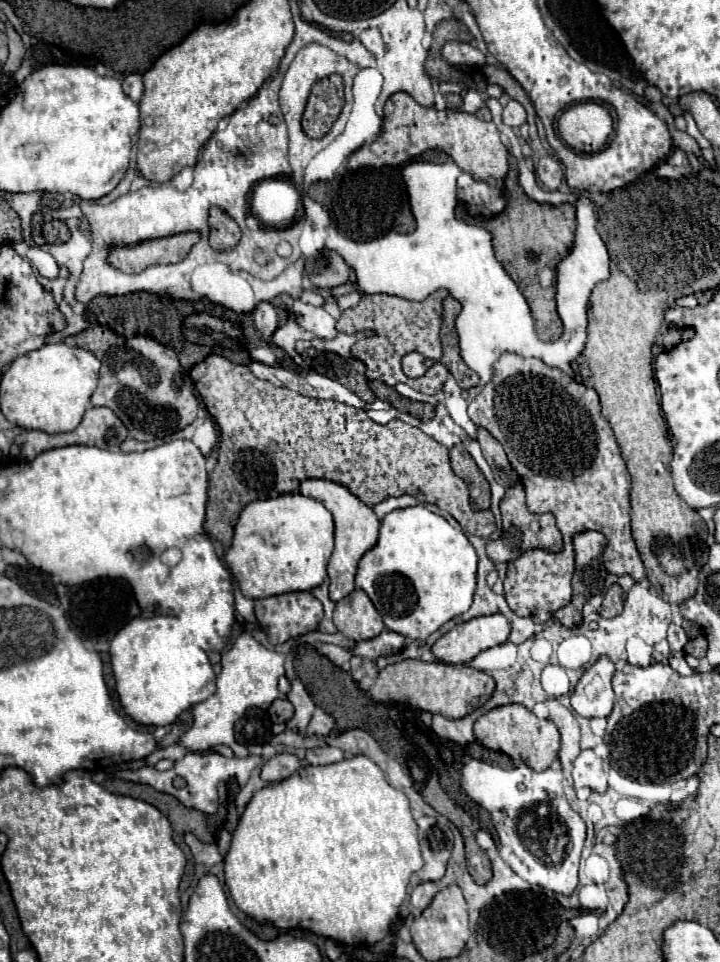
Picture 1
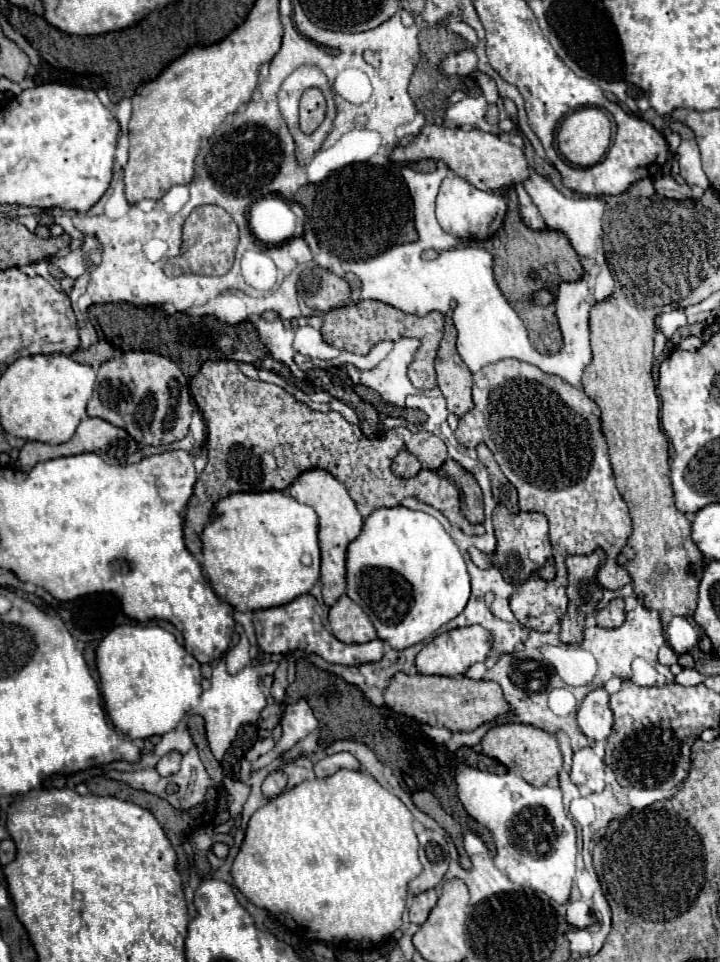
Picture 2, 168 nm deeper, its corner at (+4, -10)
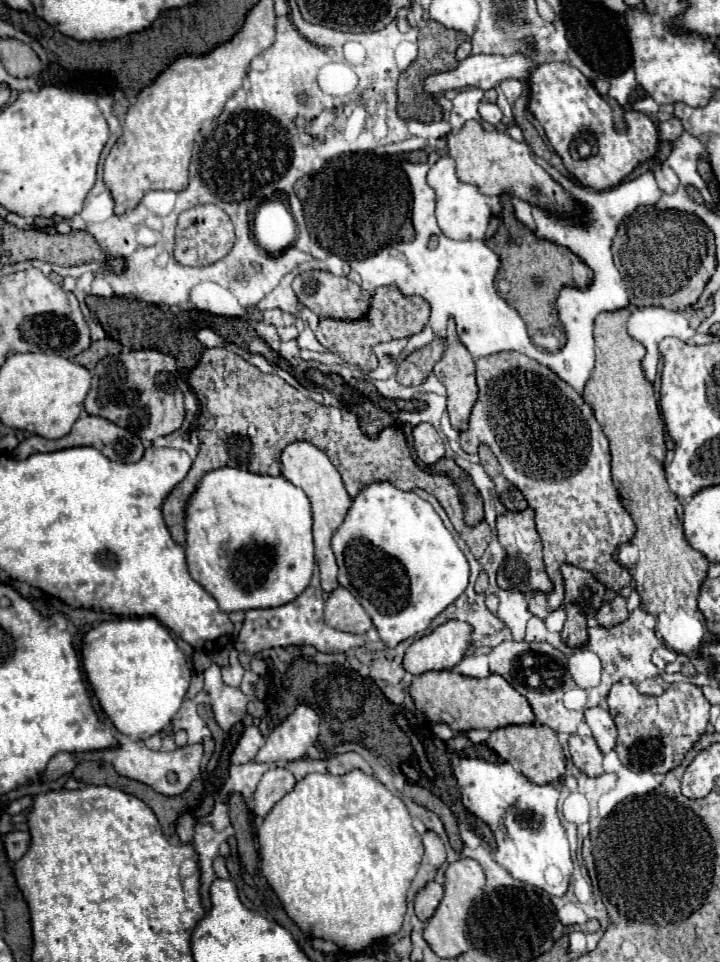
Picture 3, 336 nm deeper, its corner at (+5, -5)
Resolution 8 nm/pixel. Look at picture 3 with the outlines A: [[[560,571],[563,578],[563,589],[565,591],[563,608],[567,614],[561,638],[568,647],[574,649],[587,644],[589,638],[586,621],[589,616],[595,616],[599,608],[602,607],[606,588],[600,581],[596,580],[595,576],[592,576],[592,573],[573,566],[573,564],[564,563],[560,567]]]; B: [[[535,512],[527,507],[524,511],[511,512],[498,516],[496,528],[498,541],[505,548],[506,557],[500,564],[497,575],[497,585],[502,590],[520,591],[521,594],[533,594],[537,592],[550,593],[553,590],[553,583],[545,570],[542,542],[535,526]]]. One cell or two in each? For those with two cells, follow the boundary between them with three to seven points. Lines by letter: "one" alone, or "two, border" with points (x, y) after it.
A: one
B: one

